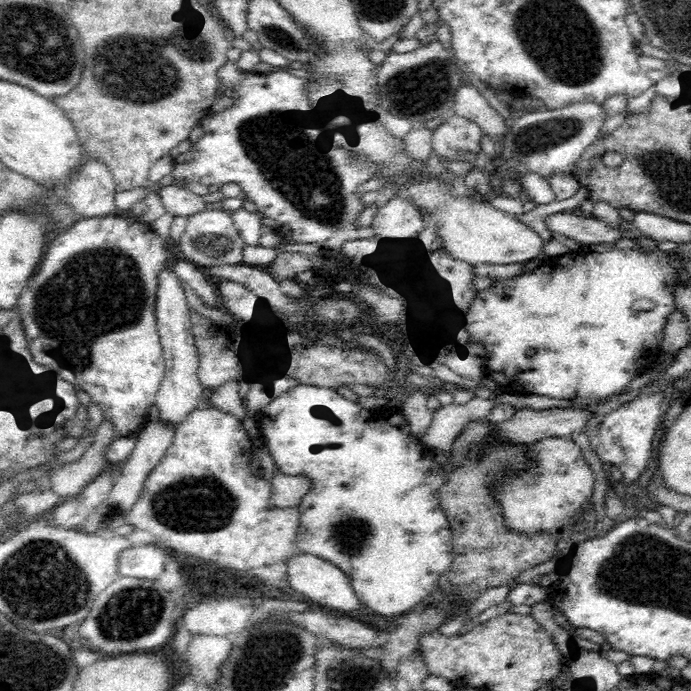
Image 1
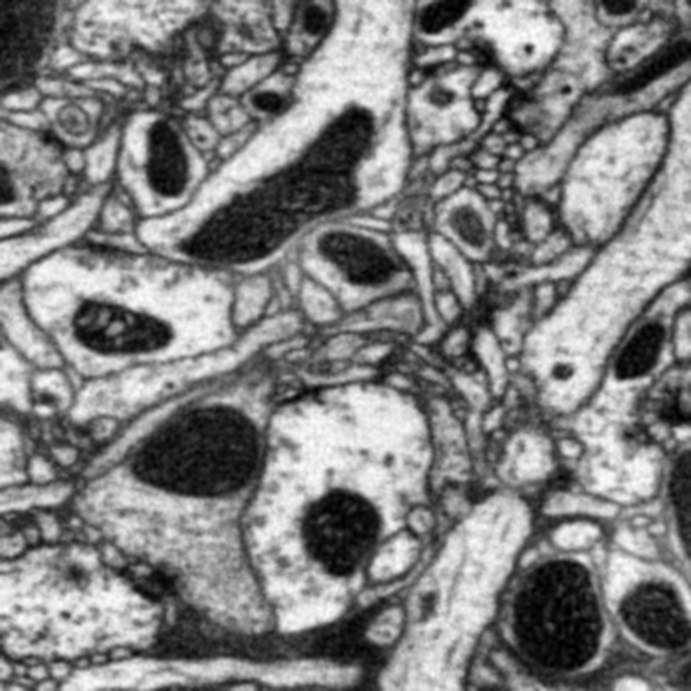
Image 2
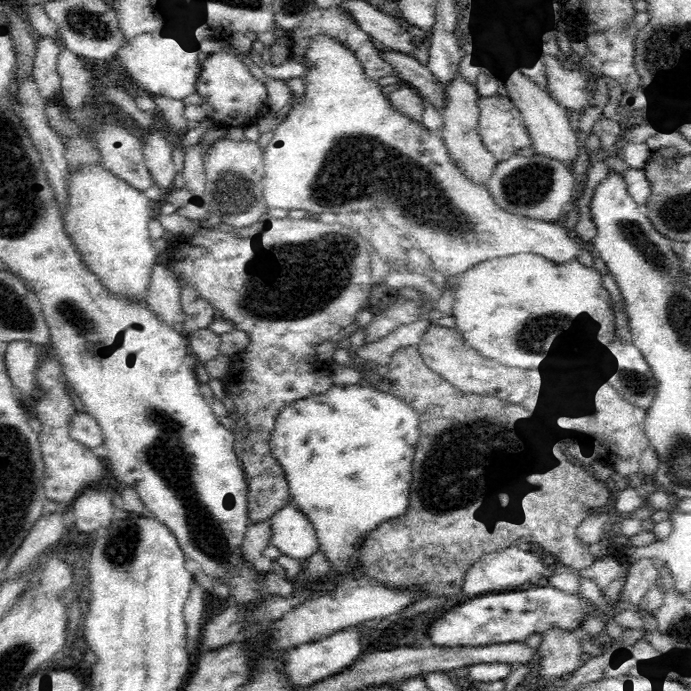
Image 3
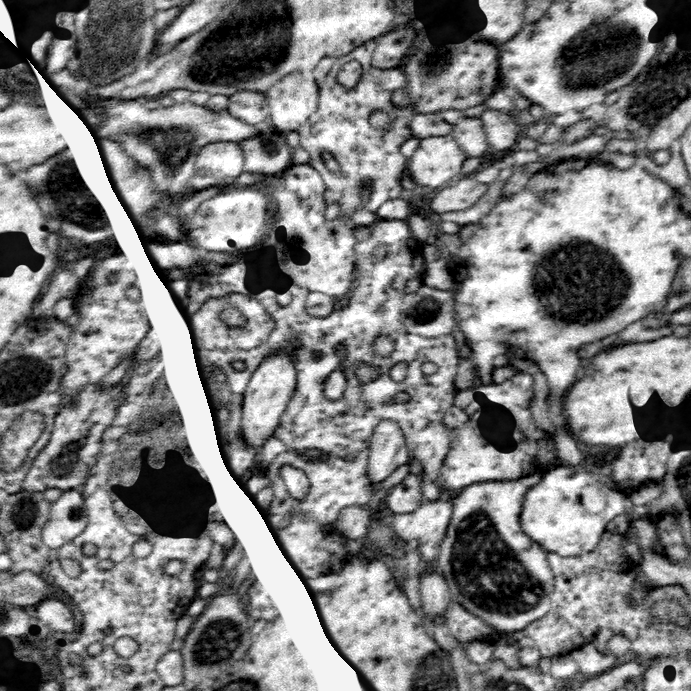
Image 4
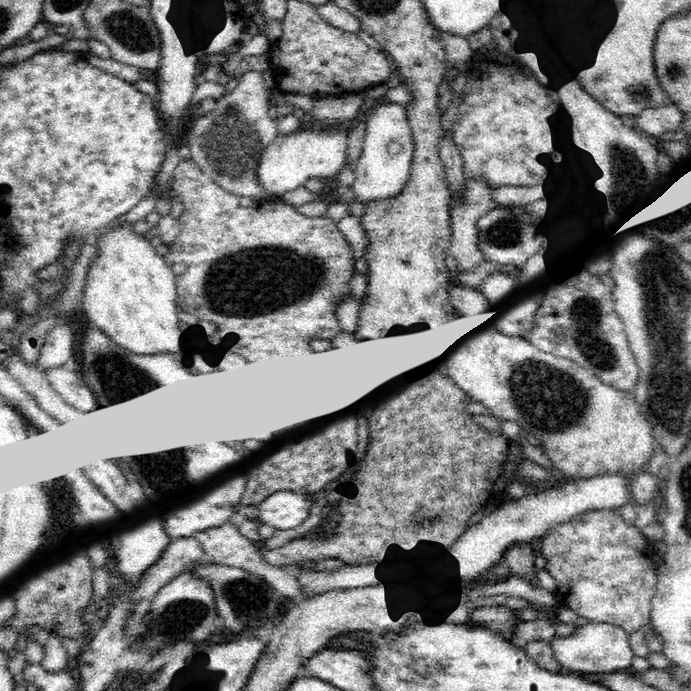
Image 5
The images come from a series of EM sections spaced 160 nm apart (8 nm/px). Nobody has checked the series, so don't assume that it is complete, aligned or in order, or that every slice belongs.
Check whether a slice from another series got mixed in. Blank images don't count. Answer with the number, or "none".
4

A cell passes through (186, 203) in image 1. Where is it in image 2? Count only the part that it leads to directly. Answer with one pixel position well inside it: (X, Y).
(637, 91)

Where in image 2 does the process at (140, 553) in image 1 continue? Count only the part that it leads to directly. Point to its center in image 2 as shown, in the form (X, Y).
(578, 534)

